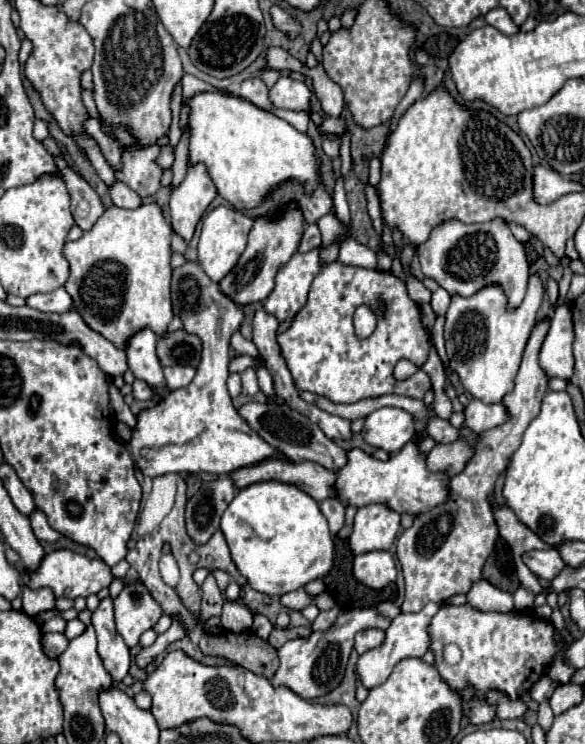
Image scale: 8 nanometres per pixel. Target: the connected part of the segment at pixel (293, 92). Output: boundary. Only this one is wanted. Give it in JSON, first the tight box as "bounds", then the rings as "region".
{"bounds":[269,75,313,115],"region":[[[283,75],[273,85],[273,89],[269,91],[269,97],[275,107],[303,111],[303,113],[311,115],[311,97],[313,97],[311,89],[301,81],[293,81],[289,75]]]}

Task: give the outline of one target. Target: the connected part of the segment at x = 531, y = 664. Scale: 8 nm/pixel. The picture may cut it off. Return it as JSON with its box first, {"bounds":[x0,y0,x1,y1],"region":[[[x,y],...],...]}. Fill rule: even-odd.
{"bounds":[429,605,559,725],"region":[[[443,605],[429,625],[431,651],[435,653],[435,667],[441,679],[457,693],[473,689],[475,695],[469,701],[463,701],[463,715],[471,725],[487,725],[497,719],[497,707],[487,701],[487,691],[495,689],[507,695],[509,699],[519,699],[527,693],[535,681],[539,681],[547,667],[555,661],[559,653],[559,641],[555,639],[555,627],[551,621],[537,617],[533,611],[479,611],[465,605]],[[445,643],[457,643],[463,657],[457,665],[447,665],[441,657]]]}

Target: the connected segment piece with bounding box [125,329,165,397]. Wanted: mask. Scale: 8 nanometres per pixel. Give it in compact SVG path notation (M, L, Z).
M141 329L127 339L125 355L133 375L151 383L151 387L159 387L159 395L155 397L161 397L165 393L165 379L163 367L159 365L159 359L155 355L155 343L157 335L151 329Z

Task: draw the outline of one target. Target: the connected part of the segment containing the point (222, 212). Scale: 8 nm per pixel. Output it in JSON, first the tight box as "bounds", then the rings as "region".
{"bounds":[199,207,253,281],"region":[[[215,207],[211,213],[207,213],[202,220],[201,237],[199,237],[199,265],[205,269],[205,273],[213,281],[221,281],[239,261],[241,253],[247,247],[247,235],[251,231],[253,219],[245,213],[231,209],[231,207]]]}

